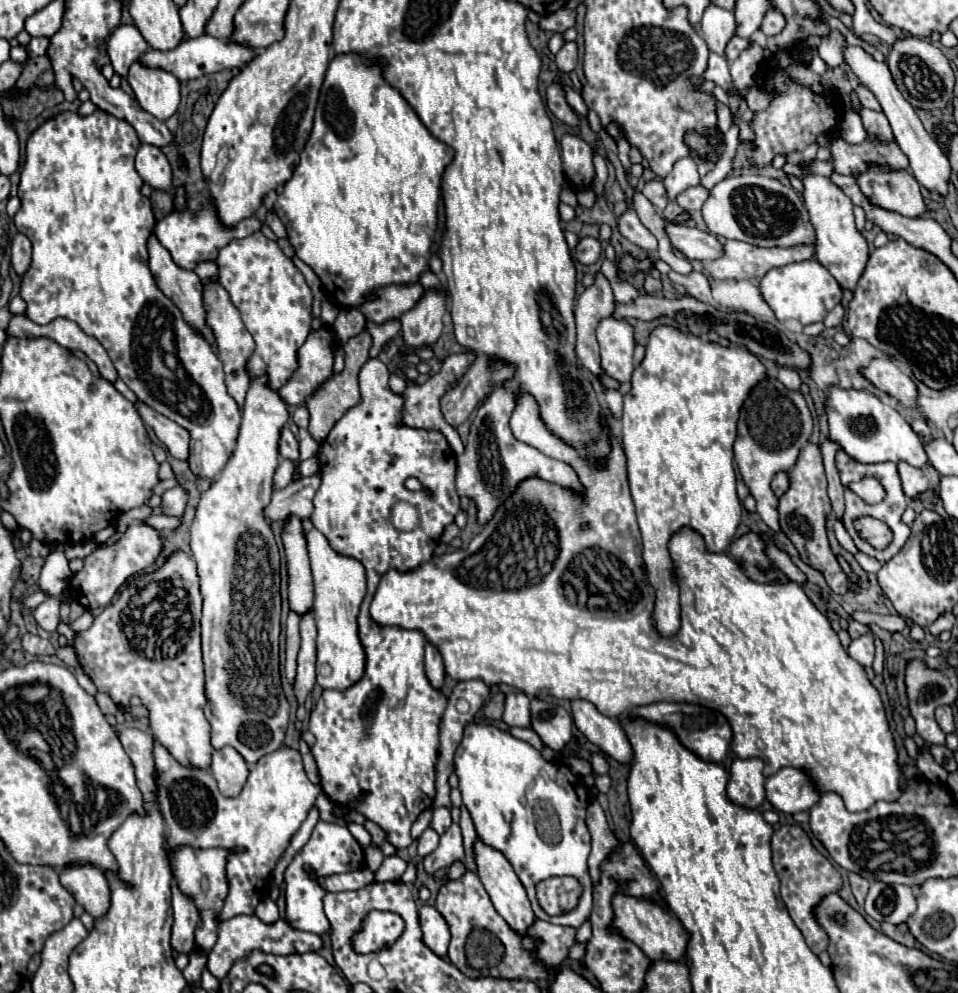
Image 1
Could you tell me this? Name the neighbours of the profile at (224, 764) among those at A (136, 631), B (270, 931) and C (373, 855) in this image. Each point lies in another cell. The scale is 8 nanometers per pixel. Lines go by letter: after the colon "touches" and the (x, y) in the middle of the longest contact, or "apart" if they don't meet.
A: touches (211, 759)
B: apart
C: apart

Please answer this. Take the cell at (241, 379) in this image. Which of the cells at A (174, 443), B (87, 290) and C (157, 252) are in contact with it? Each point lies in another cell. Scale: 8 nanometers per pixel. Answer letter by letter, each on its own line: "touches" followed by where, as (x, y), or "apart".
A: apart
B: touches (225, 382)
C: touches (205, 310)

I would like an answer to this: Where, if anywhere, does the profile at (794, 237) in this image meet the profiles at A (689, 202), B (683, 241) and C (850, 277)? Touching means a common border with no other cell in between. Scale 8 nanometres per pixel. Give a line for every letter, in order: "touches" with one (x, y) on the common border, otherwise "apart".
A: touches (705, 200)
B: touches (714, 234)
C: touches (810, 222)

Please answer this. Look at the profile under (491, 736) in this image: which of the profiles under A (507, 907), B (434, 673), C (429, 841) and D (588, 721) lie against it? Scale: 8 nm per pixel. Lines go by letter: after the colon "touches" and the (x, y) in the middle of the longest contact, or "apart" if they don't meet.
A: touches (514, 872)
B: apart
C: apart
D: apart

